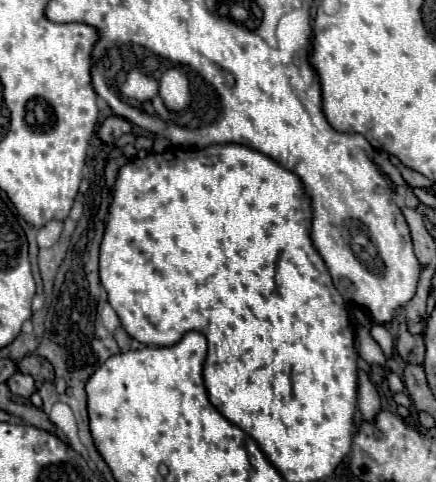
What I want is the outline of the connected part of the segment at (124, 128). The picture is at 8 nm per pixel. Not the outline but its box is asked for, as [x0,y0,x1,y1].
[99,116,133,142]

